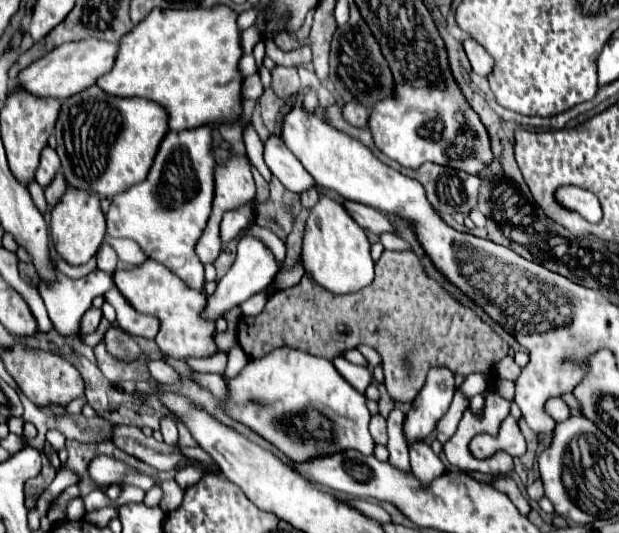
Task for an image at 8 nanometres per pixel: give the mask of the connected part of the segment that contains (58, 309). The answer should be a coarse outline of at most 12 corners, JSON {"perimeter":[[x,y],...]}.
{"perimeter":[[93,270],[71,280],[57,272],[39,294],[53,326],[77,334],[95,296],[111,290],[113,274]]}

